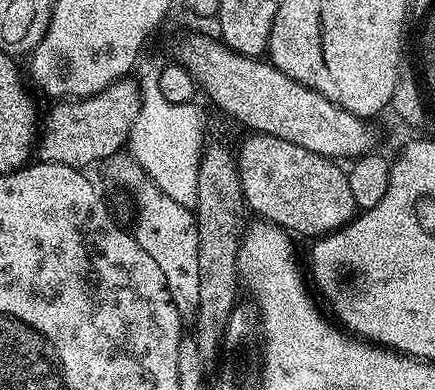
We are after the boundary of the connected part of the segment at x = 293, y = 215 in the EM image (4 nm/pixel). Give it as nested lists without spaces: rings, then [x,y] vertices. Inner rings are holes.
[[[260,134],[246,137],[241,149],[236,149],[235,157],[242,194],[250,213],[255,212],[262,221],[277,224],[290,234],[312,238],[338,232],[359,215],[355,197],[351,195],[348,171],[338,161],[303,150],[303,146],[295,146],[295,142],[283,142],[283,138]]]

